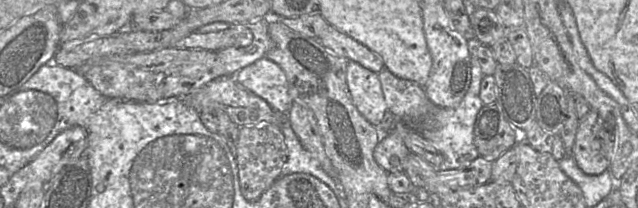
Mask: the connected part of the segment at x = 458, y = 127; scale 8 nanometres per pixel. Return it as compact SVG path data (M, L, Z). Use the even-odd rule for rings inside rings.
M471 55L470 87L459 105L453 108L435 106L426 95L424 86L399 78L387 69L378 73L378 76L388 110L404 122L408 122L412 129L420 131L443 155L443 162L437 167L438 170L465 167L480 156L474 142L474 124L478 112L484 106L479 96L480 82L484 74L476 55Z

